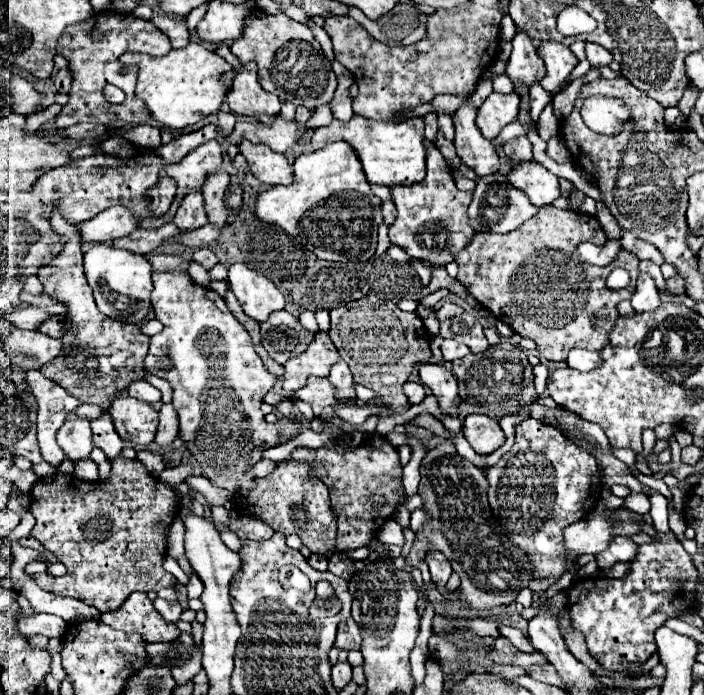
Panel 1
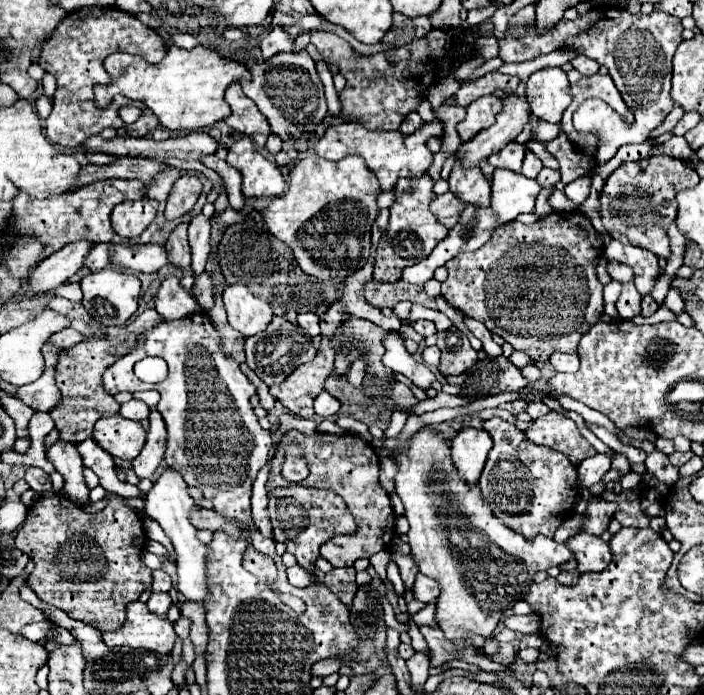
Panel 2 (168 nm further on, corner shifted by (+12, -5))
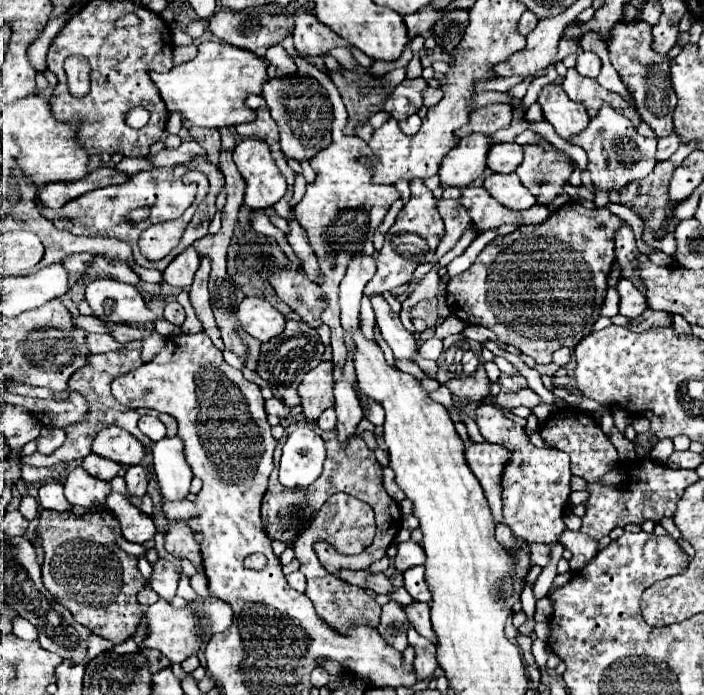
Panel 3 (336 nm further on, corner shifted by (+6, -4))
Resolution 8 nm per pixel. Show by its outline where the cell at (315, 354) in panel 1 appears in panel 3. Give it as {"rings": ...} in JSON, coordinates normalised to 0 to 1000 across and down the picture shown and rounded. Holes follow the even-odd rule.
{"rings":[[[455,521],[449,529],[443,529],[429,553],[423,555],[423,570],[429,573],[429,596],[435,604],[452,604],[452,599],[474,584],[474,567],[472,567],[474,544],[472,544],[472,521]]]}

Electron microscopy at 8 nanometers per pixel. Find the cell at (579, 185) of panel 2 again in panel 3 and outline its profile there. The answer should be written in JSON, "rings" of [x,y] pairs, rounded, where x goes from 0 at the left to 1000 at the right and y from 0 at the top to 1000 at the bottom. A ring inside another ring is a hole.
{"rings":[[[915,29],[898,32],[875,32],[866,43],[866,86],[869,95],[878,101],[886,124],[892,127],[903,158],[909,161],[912,173],[932,190],[935,199],[949,196],[957,187],[955,164],[960,155],[960,135],[952,118],[952,81],[935,78],[926,69],[926,37]]]}

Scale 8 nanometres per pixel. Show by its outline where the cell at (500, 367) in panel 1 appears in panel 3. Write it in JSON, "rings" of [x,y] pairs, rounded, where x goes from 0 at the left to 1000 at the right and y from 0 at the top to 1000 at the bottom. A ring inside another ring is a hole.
{"rings":[[[710,538],[710,558],[716,561],[716,564],[736,564],[736,561],[741,561],[741,558],[750,558],[750,550],[747,550],[747,544],[744,541],[739,541],[739,538],[730,538],[730,541],[722,541],[722,538]]]}

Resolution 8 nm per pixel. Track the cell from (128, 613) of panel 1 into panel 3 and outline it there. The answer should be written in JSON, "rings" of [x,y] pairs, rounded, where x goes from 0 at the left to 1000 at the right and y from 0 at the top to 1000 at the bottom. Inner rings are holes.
{"rings":[[[224,863],[222,869],[210,872],[205,881],[207,889],[207,918],[202,921],[199,932],[222,932],[227,935],[241,953],[259,953],[267,944],[278,941],[284,932],[284,906],[278,898],[278,883],[273,875],[244,875],[236,863]]]}

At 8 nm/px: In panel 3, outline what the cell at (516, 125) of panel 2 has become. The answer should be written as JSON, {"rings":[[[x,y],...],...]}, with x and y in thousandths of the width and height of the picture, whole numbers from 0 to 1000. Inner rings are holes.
{"rings":[[[673,193],[653,201],[648,213],[634,224],[625,239],[625,262],[628,268],[665,268],[679,259],[690,245],[693,216],[702,207],[699,196]]]}

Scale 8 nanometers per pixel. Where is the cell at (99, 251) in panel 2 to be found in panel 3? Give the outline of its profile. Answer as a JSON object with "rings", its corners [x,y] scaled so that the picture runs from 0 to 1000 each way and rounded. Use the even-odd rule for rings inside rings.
{"rings":[[[125,363],[122,365],[105,365],[105,368],[94,368],[91,374],[88,374],[88,380],[94,380],[94,388],[99,391],[99,394],[122,394],[122,388],[128,386],[128,380],[131,380],[131,374],[134,374],[134,368],[128,368]]]}

